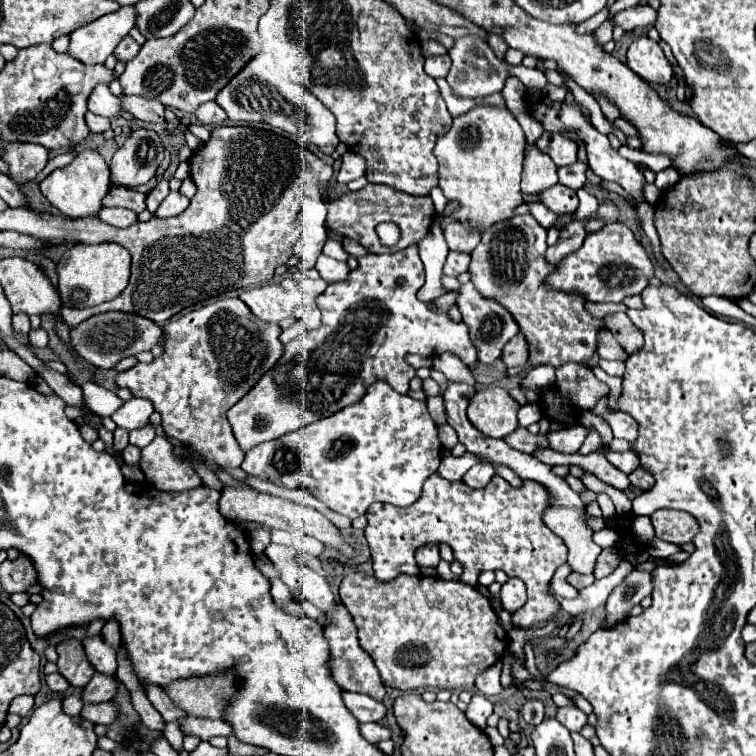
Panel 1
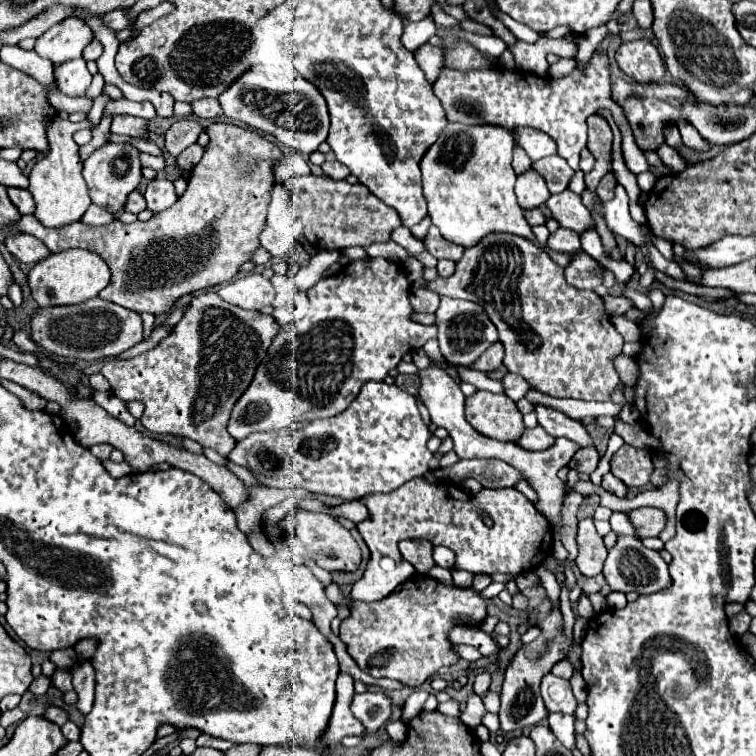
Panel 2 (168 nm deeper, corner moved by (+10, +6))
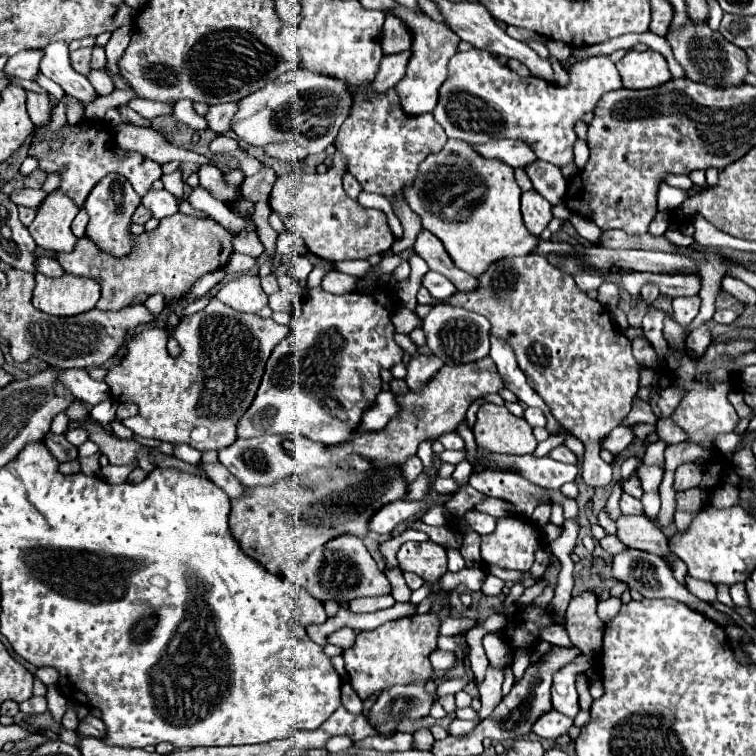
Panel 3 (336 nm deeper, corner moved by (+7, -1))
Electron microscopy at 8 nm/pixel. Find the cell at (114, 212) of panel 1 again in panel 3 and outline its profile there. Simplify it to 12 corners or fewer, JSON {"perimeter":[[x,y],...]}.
{"perimeter":[[80,209],[72,221],[72,233],[82,237],[88,225],[86,209]]}

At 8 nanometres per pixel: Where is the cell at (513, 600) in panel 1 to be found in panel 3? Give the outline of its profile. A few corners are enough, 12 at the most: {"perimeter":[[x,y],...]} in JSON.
{"perimeter":[[560,625],[542,629],[542,639],[556,647],[572,647]]}

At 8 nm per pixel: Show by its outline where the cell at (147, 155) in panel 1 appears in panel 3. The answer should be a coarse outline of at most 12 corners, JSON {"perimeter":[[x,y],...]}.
{"perimeter":[[124,177],[90,191],[86,237],[112,257],[132,253],[140,197]]}

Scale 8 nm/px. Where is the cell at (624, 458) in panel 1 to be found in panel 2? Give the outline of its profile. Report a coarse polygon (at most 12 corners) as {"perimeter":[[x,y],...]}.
{"perimeter":[[535,406],[539,424],[555,438],[595,446],[587,428],[563,412]]}

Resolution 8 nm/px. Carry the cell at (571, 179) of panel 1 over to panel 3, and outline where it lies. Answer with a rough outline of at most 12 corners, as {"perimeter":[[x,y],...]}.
{"perimeter":[[532,161],[524,171],[552,205],[562,203],[568,181],[560,167]]}

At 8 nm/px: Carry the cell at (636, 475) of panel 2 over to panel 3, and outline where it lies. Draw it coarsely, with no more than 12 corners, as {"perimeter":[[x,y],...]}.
{"perimeter":[[636,475],[622,481],[622,490],[637,499],[644,493]]}

